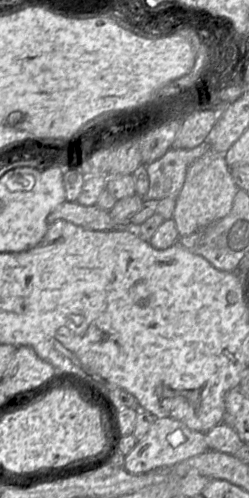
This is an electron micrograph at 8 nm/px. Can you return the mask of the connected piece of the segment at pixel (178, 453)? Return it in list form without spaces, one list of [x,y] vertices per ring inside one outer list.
[[[156,418],[143,440],[125,456],[124,469],[133,475],[169,469],[208,450],[206,433],[189,429],[184,423],[170,418]]]

